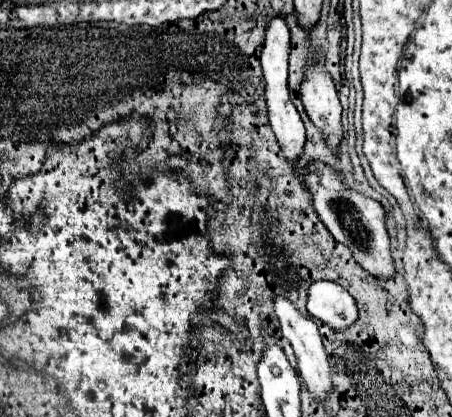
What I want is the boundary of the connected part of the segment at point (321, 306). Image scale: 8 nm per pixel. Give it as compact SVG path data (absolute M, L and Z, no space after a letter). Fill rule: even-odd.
M315 280L309 284L307 310L313 318L335 330L343 330L357 320L357 306L351 294L331 280Z

